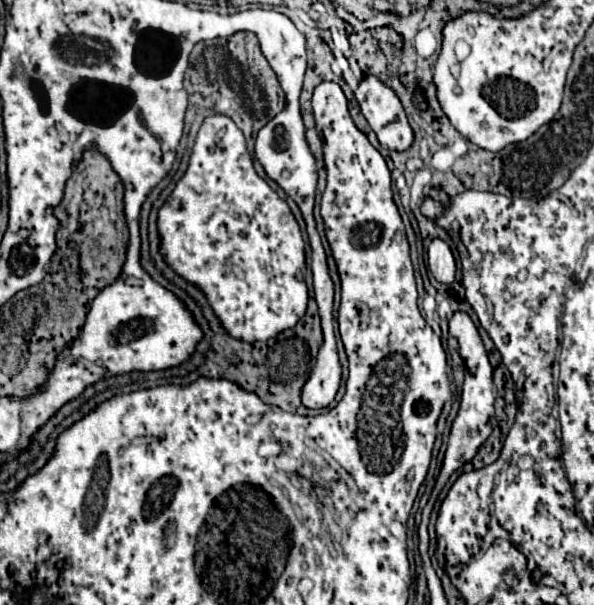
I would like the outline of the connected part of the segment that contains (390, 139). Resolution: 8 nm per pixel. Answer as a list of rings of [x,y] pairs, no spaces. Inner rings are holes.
[[[365,76],[355,92],[363,116],[377,134],[383,148],[403,152],[413,144],[413,130],[405,110],[391,88],[375,76]]]

